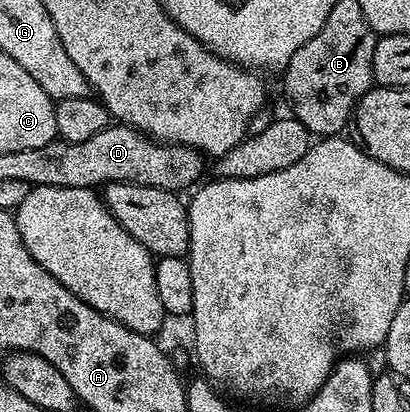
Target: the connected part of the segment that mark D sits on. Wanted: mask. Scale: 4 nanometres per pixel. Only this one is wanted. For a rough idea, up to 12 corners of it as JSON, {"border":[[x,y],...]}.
{"border":[[118,123],[17,154],[31,187],[190,190],[204,158]]}

